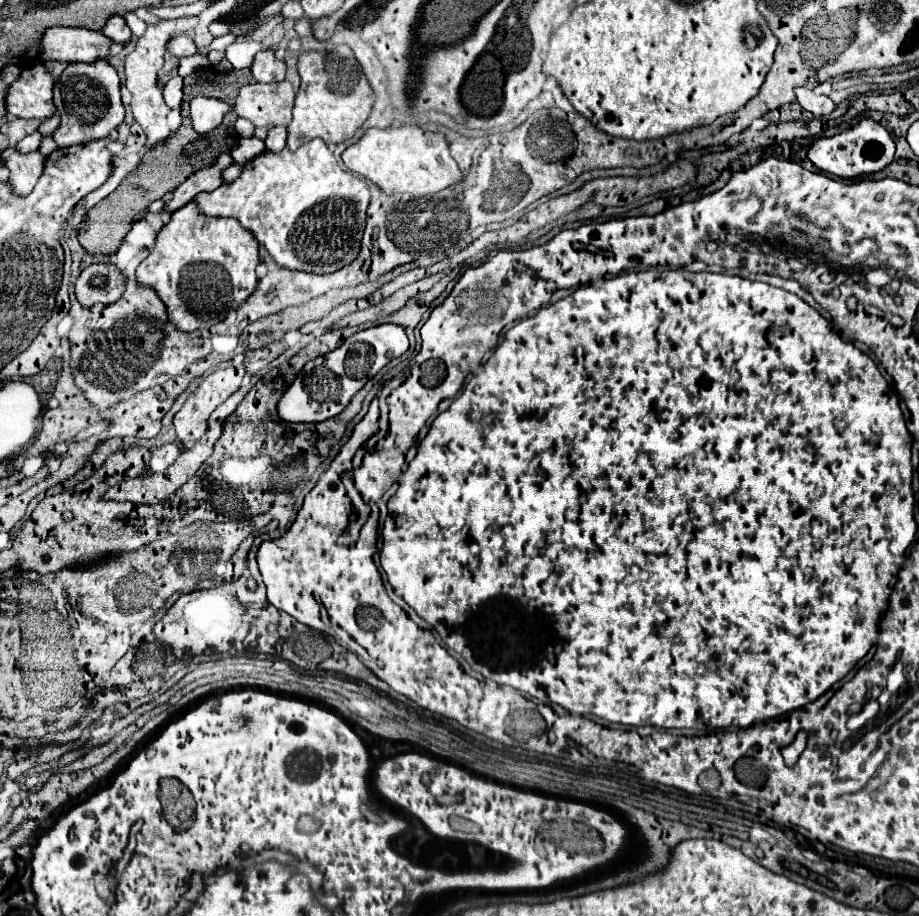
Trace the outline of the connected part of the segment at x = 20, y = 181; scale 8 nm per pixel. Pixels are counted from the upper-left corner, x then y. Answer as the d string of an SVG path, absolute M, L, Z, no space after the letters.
M9 151L5 155L5 165L9 169L9 187L13 195L29 195L35 187L35 183L41 177L45 157L39 151L33 153L19 153L19 151Z

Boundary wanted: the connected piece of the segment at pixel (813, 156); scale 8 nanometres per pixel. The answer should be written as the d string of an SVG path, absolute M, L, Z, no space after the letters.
M863 119L859 121L855 127L833 135L833 137L825 137L825 139L817 139L813 141L807 157L825 173L831 173L835 177L841 179L855 179L855 177L863 177L863 175L871 175L877 173L881 169L885 169L895 155L895 141L889 135L889 131L871 121L871 119Z

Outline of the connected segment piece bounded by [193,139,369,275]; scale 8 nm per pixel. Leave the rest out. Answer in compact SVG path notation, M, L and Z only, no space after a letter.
M313 139L297 151L289 151L287 147L277 153L263 151L243 167L241 175L233 183L221 185L209 193L199 193L193 201L207 217L237 219L241 227L255 235L279 267L323 275L349 265L359 255L365 231L365 211L369 205L369 187L357 175L343 171L321 139Z

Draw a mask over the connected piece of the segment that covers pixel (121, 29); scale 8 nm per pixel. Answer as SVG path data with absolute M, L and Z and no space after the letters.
M121 15L109 17L109 21L103 27L103 33L115 43L131 41L131 31L129 31L129 27L127 27L127 23L125 23L125 19Z

